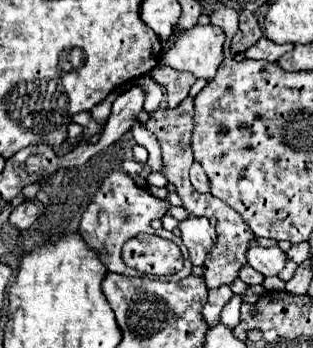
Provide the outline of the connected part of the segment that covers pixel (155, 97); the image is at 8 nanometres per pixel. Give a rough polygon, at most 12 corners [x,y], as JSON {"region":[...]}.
{"region":[[141,78],[145,88],[145,110],[155,112],[163,92],[149,78]]}

